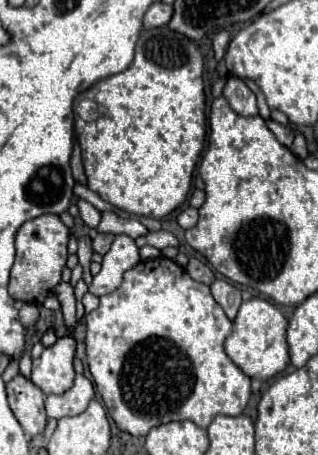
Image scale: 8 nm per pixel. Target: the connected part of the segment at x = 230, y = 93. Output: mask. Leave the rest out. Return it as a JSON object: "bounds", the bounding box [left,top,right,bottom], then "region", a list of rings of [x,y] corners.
{"bounds":[223,78,257,116],"region":[[[227,78],[227,84],[223,88],[223,96],[227,98],[229,106],[241,114],[241,116],[257,116],[257,102],[255,102],[255,94],[243,84],[243,80],[239,78]]]}

